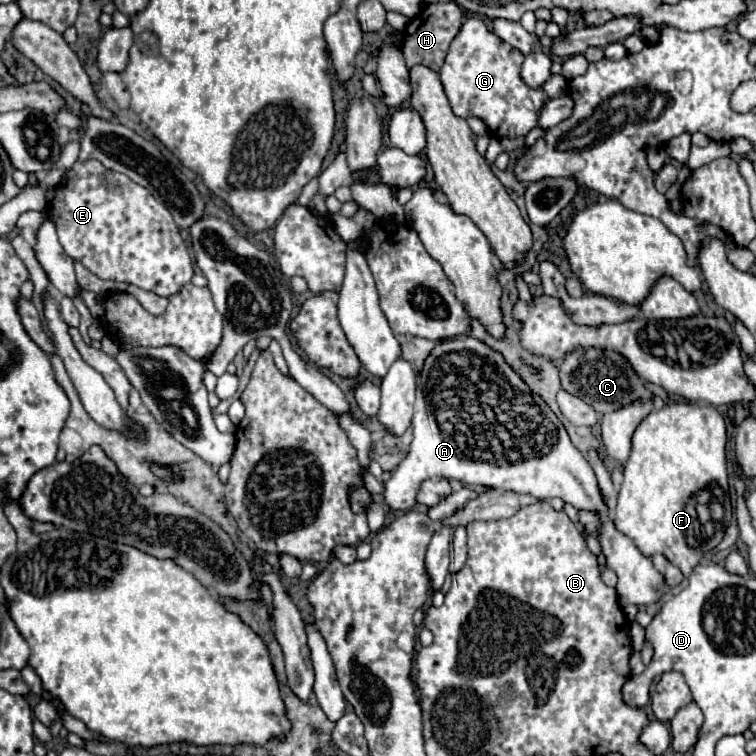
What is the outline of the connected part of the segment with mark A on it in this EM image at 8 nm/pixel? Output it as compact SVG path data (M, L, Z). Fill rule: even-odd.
M464 338L446 340L430 352L416 384L412 418L414 440L408 456L384 484L384 498L392 510L412 508L420 482L428 478L482 484L488 488L530 494L540 500L562 498L576 510L600 516L598 542L608 568L618 574L616 590L622 606L652 606L664 596L662 574L656 572L652 560L644 556L628 536L620 534L608 516L590 462L572 446L566 428L546 402L530 392L498 352L474 338L472 346L470 340ZM470 356L472 366L466 366Z

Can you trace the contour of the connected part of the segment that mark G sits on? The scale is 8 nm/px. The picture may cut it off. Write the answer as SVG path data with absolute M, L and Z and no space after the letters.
M468 18L454 38L444 66L440 68L440 80L454 114L460 118L480 118L492 136L526 136L536 126L536 110L540 110L540 102L544 102L546 94L542 88L532 90L522 84L522 62L524 54L494 36L482 18Z

